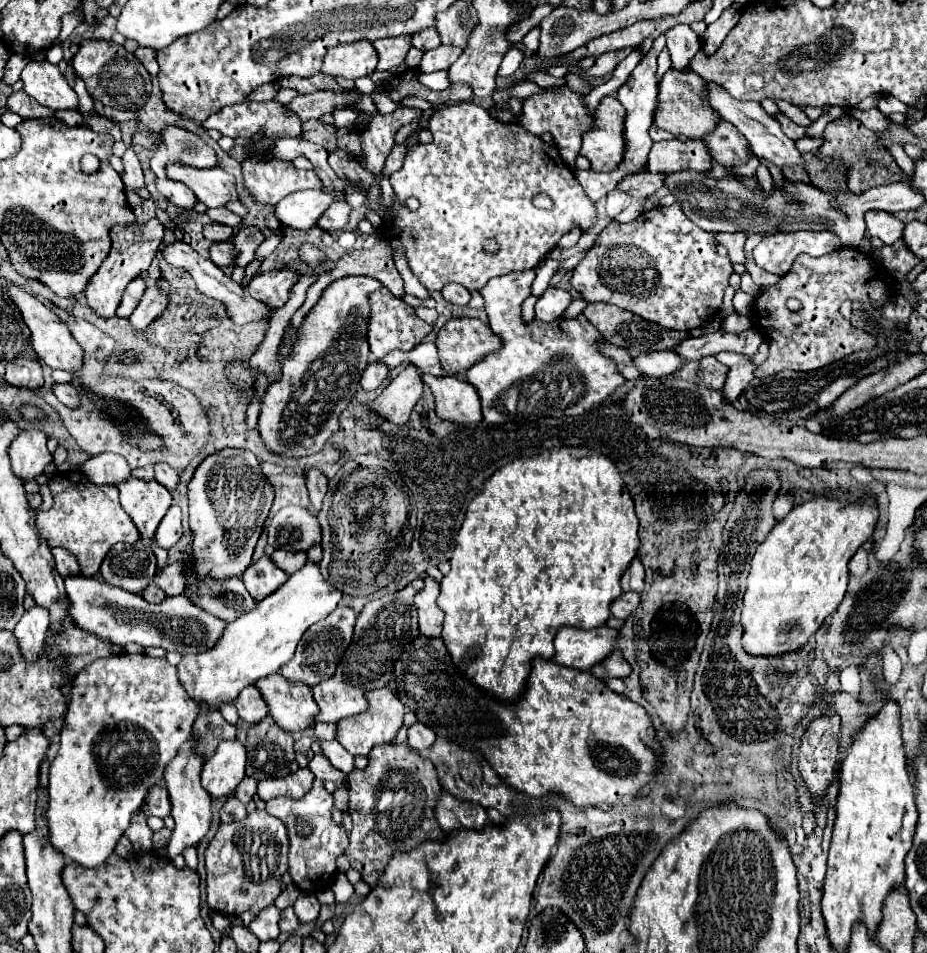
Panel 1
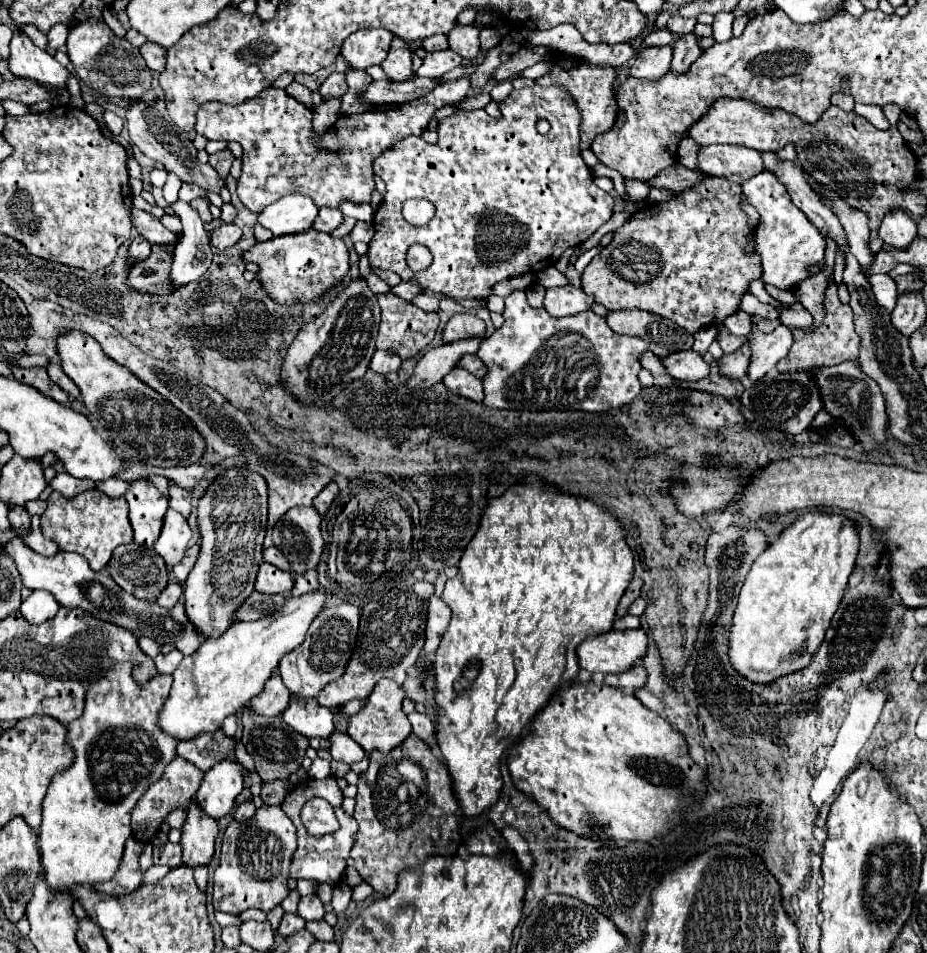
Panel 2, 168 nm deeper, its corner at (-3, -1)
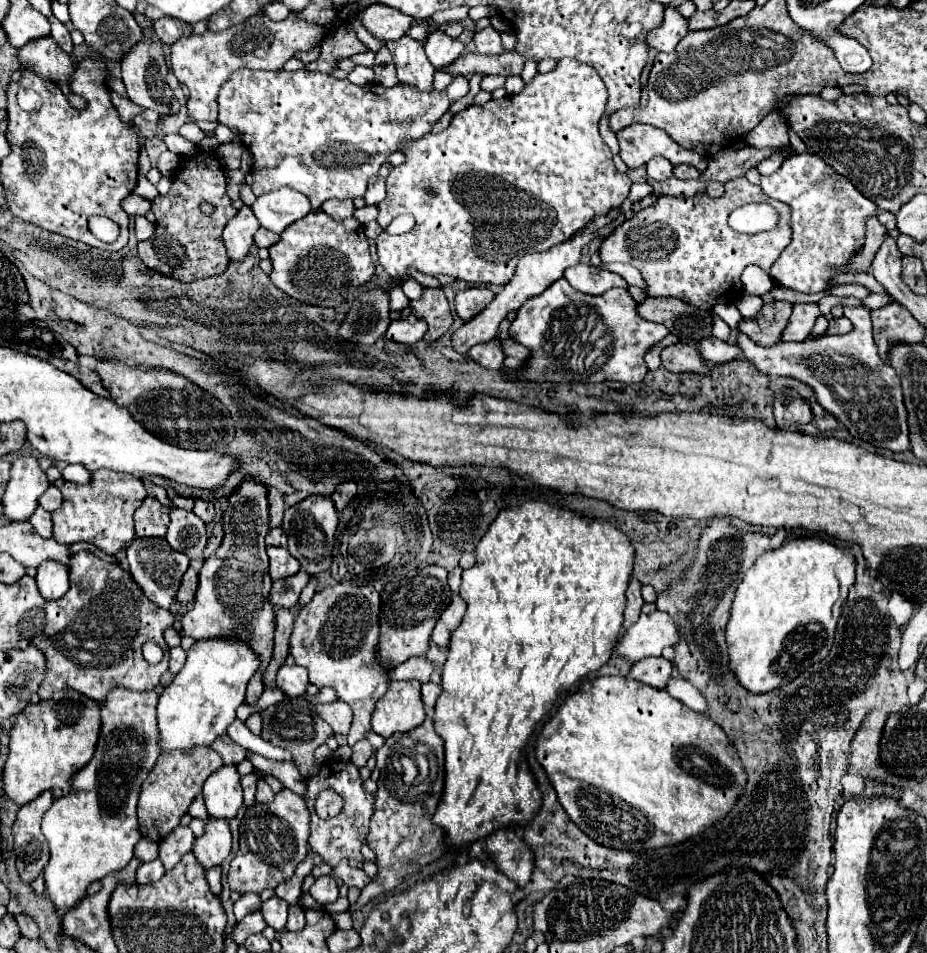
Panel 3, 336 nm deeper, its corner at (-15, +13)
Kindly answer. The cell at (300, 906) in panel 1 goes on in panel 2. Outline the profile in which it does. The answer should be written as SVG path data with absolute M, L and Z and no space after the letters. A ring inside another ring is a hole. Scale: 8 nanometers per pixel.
M311 894L311 896L303 896L301 902L299 902L299 912L297 912L303 920L323 920L323 904L319 900L317 894Z

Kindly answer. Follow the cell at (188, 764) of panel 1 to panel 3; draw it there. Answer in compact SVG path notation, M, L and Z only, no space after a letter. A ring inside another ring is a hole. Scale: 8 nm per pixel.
M209 820L205 834L193 844L193 854L205 870L221 866L231 854L231 832L227 820Z

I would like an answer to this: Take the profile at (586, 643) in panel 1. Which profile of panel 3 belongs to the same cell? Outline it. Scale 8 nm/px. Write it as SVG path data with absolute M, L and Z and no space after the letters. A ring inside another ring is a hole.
M655 610L653 614L641 614L637 624L633 624L625 636L615 646L621 658L641 660L649 656L661 656L663 648L675 646L679 642L679 630L675 620L667 612Z

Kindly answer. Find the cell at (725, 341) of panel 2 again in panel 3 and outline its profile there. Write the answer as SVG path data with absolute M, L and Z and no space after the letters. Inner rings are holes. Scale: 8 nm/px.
M871 294L863 300L861 308L844 308L853 330L839 336L807 338L803 342L779 342L775 346L757 346L749 336L739 334L739 348L755 368L771 378L789 376L811 386L817 402L833 414L853 438L869 442L877 448L891 452L909 450L907 410L903 404L899 374L879 358L873 342L869 312L889 302L889 294Z

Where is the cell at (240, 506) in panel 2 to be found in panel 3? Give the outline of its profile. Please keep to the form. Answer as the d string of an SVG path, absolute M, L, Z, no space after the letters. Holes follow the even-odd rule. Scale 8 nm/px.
M253 478L245 480L235 494L229 496L229 508L223 516L225 538L215 556L207 558L199 570L199 588L193 608L181 618L181 636L195 640L239 636L249 642L255 654L259 654L261 668L255 678L249 680L245 704L255 704L263 694L263 672L271 662L275 610L269 602L269 590L273 580L269 578L269 560L265 552L265 536L269 532L269 508L265 488Z

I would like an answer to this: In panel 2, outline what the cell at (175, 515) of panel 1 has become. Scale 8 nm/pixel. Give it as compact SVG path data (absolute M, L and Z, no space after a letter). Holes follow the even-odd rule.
M167 510L161 536L153 544L153 550L169 566L175 566L183 558L183 552L185 552L189 540L191 540L191 528L189 528L185 516L181 516L175 510Z

